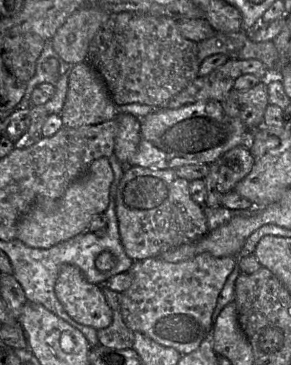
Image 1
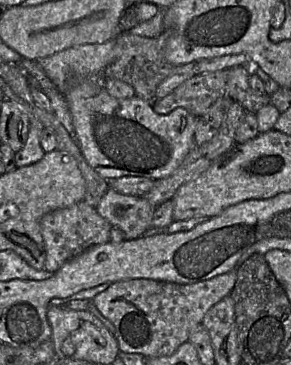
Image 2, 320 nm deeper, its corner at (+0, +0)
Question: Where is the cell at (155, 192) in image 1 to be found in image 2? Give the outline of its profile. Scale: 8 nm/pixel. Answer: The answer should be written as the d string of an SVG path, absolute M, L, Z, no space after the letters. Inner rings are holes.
M110 187L96 207L112 227L122 230L125 240L137 239L152 228L155 209L145 197L124 195Z

